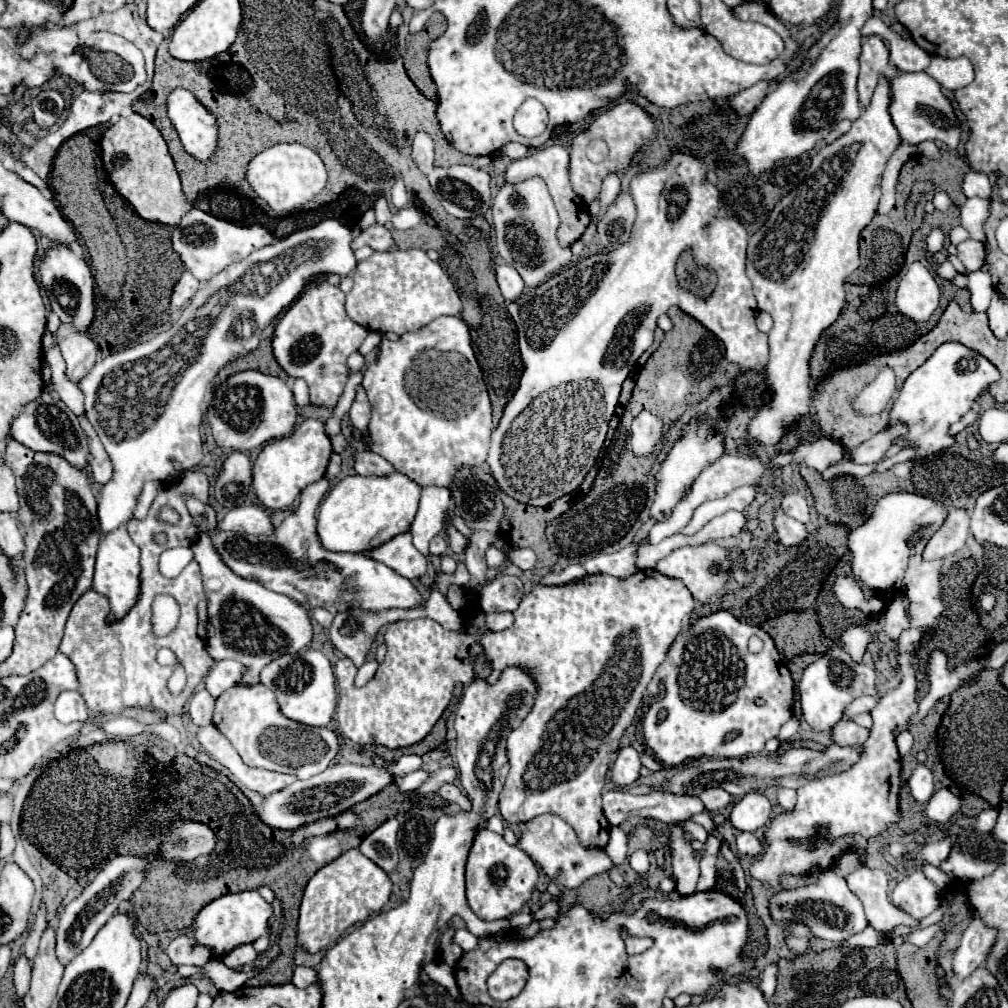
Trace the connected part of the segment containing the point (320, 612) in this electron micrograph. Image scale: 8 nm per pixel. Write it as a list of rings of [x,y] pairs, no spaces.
[[[324,608],[314,610],[314,612],[312,612],[312,616],[314,616],[314,620],[316,620],[324,630],[328,630],[328,628],[330,628],[330,624],[332,624],[332,620],[334,620],[334,614],[330,614],[330,612],[328,612],[328,610],[324,610]]]

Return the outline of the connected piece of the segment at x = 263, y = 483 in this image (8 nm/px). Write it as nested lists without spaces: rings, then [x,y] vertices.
[[[312,418],[296,426],[290,436],[266,442],[252,468],[252,486],[258,500],[272,510],[290,508],[306,486],[324,478],[330,454],[332,444],[328,434],[324,432],[324,422]]]

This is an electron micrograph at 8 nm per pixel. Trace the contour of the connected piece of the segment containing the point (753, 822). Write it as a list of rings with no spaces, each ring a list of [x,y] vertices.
[[[748,792],[734,804],[728,820],[742,832],[756,832],[770,822],[770,810],[772,806],[764,794]]]

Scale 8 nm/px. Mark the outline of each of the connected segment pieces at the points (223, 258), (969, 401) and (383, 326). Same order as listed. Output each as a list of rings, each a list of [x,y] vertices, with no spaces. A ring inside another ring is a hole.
[[[192,208],[180,222],[180,226],[174,228],[172,232],[172,244],[174,250],[180,254],[182,262],[186,264],[186,268],[202,282],[210,280],[212,276],[216,276],[220,270],[228,268],[230,264],[246,258],[252,254],[252,250],[264,248],[268,244],[272,244],[276,240],[276,236],[260,226],[260,224],[252,224],[252,226],[240,226],[228,220],[220,220],[214,214],[202,212],[198,208]]]
[[[958,342],[942,344],[920,368],[906,378],[892,406],[890,422],[906,422],[910,428],[908,436],[900,440],[900,444],[906,446],[906,442],[912,442],[918,446],[918,458],[952,446],[954,438],[948,436],[948,426],[958,422],[972,408],[976,398],[994,382],[998,382],[998,368],[994,368],[994,364],[990,364],[990,360],[986,360],[982,354]]]
[[[390,250],[390,252],[374,252],[370,258],[358,262],[354,268],[354,288],[346,294],[346,314],[354,320],[360,322],[368,330],[376,332],[414,332],[420,330],[422,326],[430,324],[434,318],[450,314],[458,316],[462,312],[462,302],[454,284],[442,270],[438,262],[432,262],[426,252],[422,250]]]

